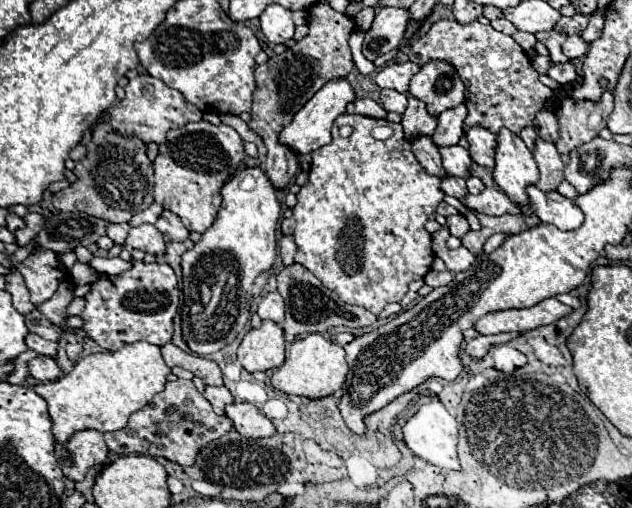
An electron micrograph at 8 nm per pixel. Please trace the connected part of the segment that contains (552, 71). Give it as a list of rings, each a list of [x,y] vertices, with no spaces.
[[[559,63],[559,65],[551,65],[547,75],[551,79],[555,79],[559,85],[567,85],[567,83],[573,83],[577,73],[575,73],[575,67],[571,63]]]

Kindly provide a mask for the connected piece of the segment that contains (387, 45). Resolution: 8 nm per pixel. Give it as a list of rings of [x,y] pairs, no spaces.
[[[381,7],[375,15],[371,29],[365,33],[363,55],[375,59],[381,53],[391,51],[403,41],[403,35],[409,27],[411,13],[405,7]]]

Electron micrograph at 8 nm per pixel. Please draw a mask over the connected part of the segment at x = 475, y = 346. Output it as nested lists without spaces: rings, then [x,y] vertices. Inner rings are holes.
[[[499,333],[499,335],[479,335],[473,339],[473,343],[467,345],[465,353],[473,359],[483,359],[487,355],[487,351],[491,349],[491,345],[499,345],[499,343],[507,343],[513,337],[517,337],[519,333]]]

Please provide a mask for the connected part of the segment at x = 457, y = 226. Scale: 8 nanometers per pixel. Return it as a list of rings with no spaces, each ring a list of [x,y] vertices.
[[[451,215],[451,217],[447,217],[447,223],[449,223],[451,235],[455,235],[455,237],[463,237],[469,231],[469,223],[463,215]]]

